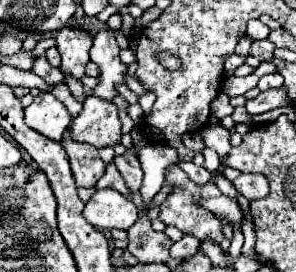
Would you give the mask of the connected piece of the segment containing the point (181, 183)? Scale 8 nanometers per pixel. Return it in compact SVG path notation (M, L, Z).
M170 165L166 169L166 179L164 183L172 185L172 193L168 193L168 197L164 199L164 203L160 205L160 215L158 219L164 223L164 225L174 225L178 227L182 233L188 233L188 235L194 235L196 239L200 241L214 241L214 243L222 243L224 239L224 231L222 231L222 221L208 209L200 207L198 201L200 199L210 199L210 197L218 197L220 195L220 189L208 181L204 185L196 185L194 181L188 179L188 175L176 167L176 165Z

